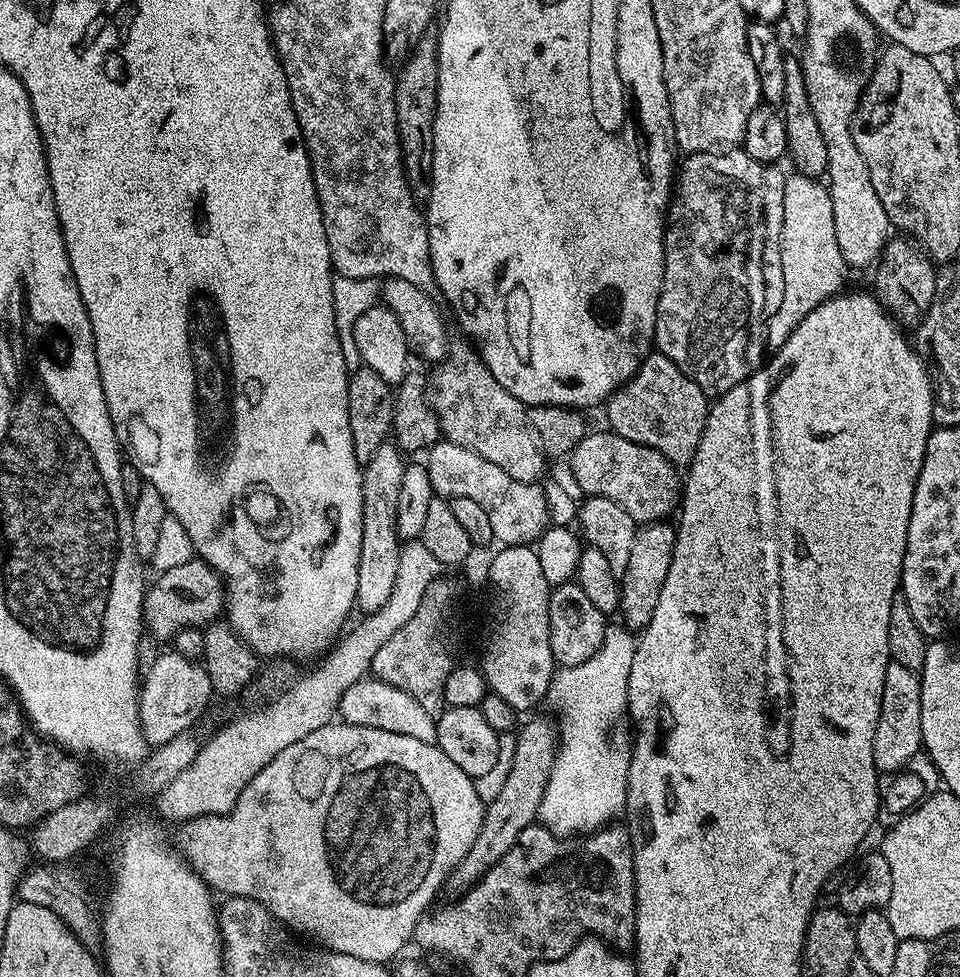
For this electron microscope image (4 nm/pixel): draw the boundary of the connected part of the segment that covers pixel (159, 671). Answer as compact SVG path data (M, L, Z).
M175 650L162 653L149 668L147 665L140 685L140 725L145 741L159 746L189 731L213 696L212 683L203 663L186 658Z

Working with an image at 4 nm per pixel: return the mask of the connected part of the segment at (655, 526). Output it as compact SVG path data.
M655 522L637 527L634 534L626 570L618 578L620 582L618 616L626 628L643 630L650 622L650 618L654 618L654 606L658 606L662 586L666 583L666 574L670 574L670 562L676 541L676 528L670 525L668 522Z

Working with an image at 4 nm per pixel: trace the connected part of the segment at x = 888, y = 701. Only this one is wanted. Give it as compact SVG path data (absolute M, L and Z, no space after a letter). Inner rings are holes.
M890 662L882 686L882 706L874 730L874 766L877 773L899 772L911 765L916 755L921 755L922 745L922 690L917 673L906 666Z

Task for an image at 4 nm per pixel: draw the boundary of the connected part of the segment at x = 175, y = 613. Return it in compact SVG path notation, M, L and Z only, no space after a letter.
M194 558L182 566L174 566L170 570L159 573L155 577L156 581L147 585L144 594L144 628L156 640L171 641L184 628L200 628L207 626L217 619L216 616L225 611L226 593L224 582L220 578L220 573L216 572L209 564L202 559Z

